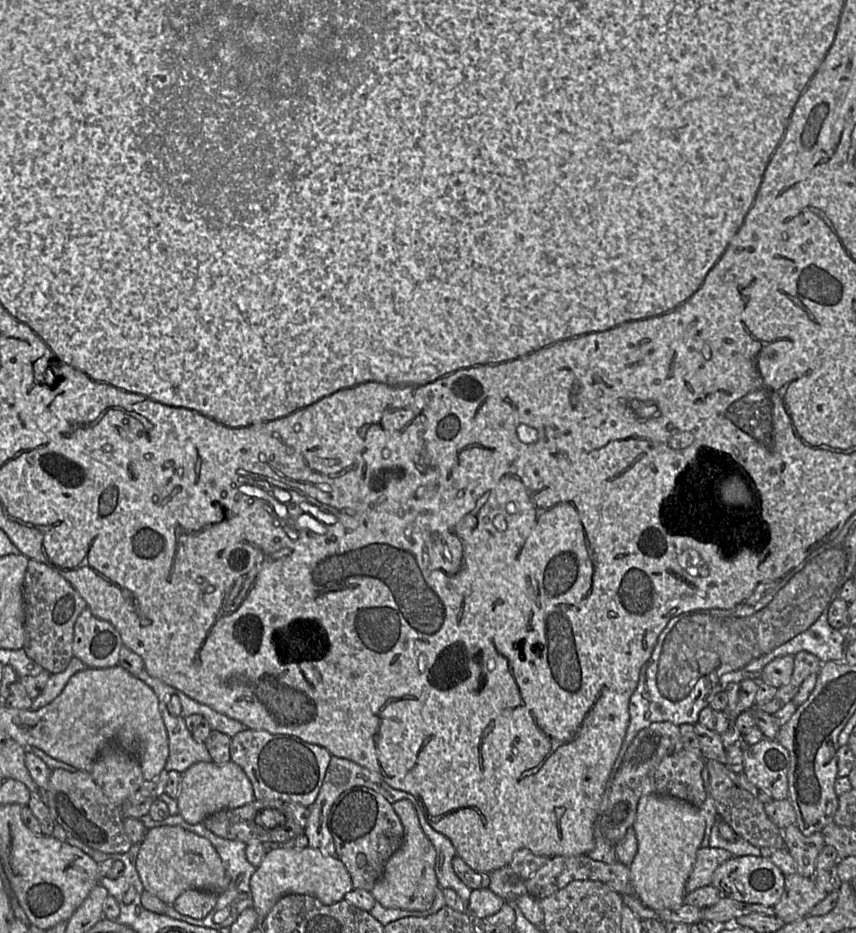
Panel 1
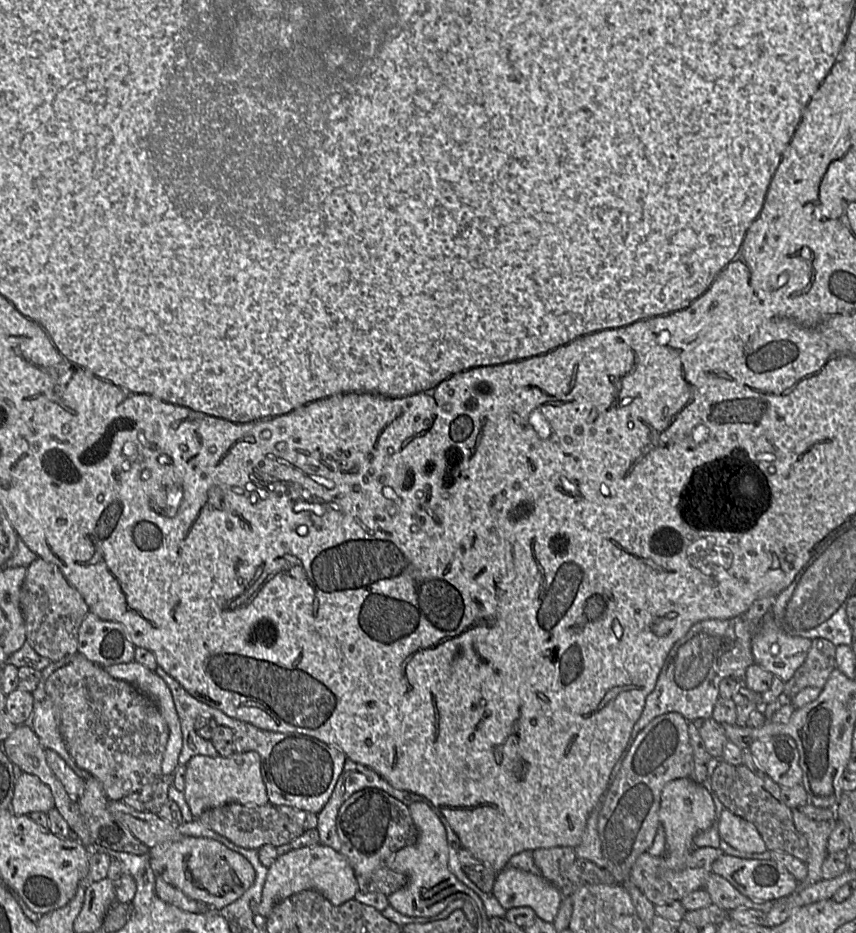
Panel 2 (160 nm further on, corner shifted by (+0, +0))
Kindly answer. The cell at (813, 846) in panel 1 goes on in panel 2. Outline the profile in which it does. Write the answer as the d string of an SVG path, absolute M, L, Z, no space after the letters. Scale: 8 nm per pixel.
M805 804L792 809L796 829L804 835L809 846L806 861L807 877L798 882L796 891L822 880L822 864L827 856L829 836L836 825L835 809L826 809Z

